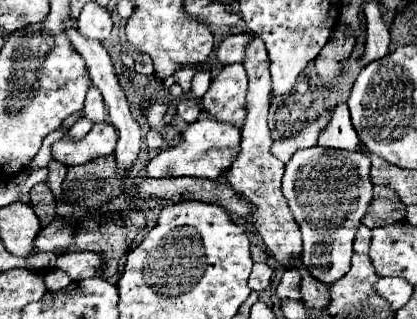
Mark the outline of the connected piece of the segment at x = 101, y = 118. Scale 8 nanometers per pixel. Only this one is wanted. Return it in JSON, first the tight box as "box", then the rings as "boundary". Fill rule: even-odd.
{"box":[84,86,108,124],"boundary":[[[90,86],[88,94],[86,94],[86,108],[84,108],[84,116],[88,120],[92,120],[94,124],[98,122],[106,122],[108,114],[106,114],[106,106],[104,106],[104,100],[102,100],[102,94],[98,92],[98,88]]]}

